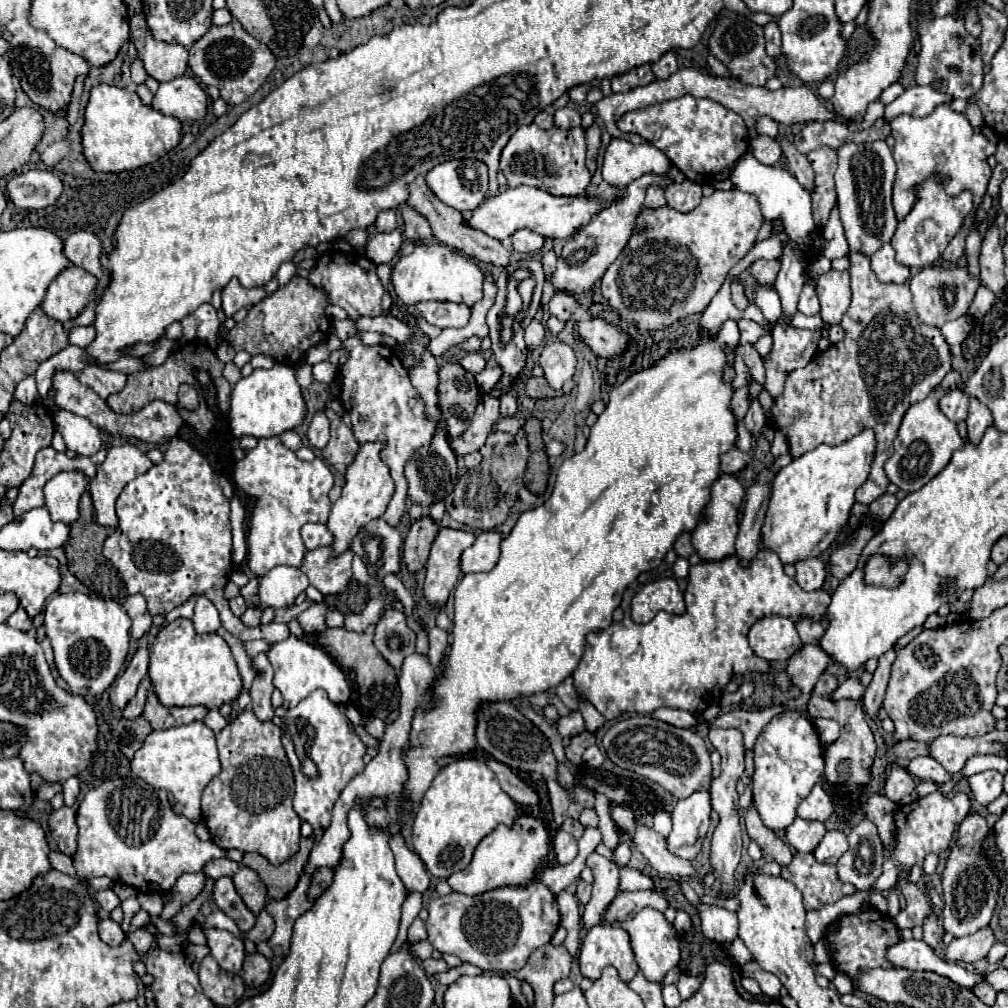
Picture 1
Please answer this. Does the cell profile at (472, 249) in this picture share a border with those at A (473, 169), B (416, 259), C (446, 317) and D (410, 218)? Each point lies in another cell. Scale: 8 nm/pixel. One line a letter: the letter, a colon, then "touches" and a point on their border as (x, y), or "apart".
A: touches (439, 198)
B: touches (457, 251)
C: apart
D: touches (423, 215)

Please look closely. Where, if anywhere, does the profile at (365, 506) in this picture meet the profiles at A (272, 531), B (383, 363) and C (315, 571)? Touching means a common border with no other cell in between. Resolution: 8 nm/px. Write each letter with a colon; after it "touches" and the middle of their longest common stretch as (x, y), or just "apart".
A: touches (329, 512)
B: touches (388, 470)
C: touches (337, 556)

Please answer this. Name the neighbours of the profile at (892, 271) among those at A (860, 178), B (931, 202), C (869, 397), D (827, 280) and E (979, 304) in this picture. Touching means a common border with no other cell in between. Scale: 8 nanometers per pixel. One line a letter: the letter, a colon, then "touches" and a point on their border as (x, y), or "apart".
A: touches (879, 248)
B: touches (897, 260)
C: touches (881, 280)
D: apart
E: apart

